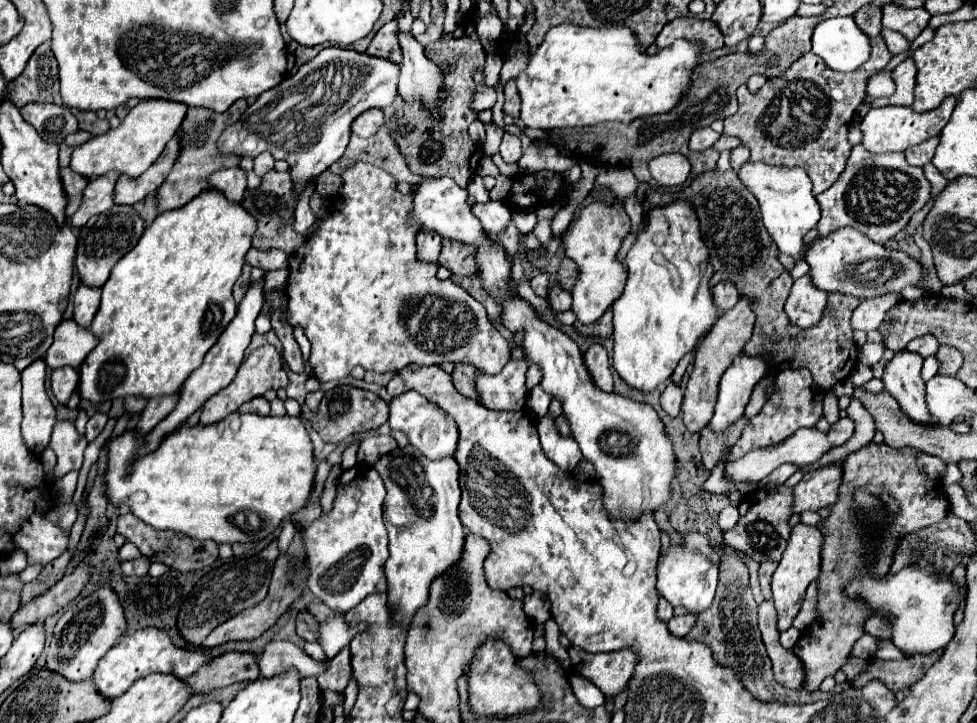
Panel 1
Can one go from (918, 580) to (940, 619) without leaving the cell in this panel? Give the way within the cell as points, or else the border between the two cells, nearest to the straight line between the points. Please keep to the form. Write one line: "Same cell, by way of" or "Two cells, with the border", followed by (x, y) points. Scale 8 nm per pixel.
Same cell, by way of (929, 599)

